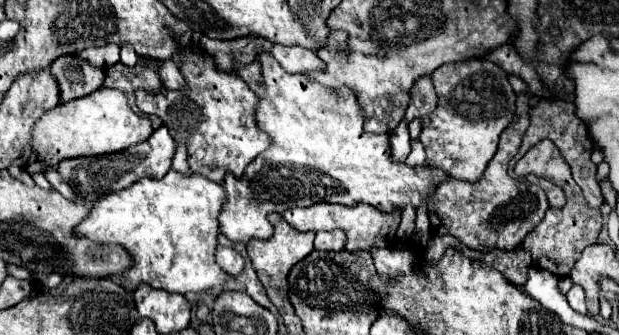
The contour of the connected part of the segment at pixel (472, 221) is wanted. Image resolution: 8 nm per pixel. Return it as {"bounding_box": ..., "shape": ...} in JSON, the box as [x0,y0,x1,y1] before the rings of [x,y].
{"bounding_box":[428,92,548,250],"shape":[[[520,92],[516,98],[514,120],[502,132],[496,156],[488,162],[484,176],[476,184],[448,178],[442,186],[438,186],[434,200],[428,204],[428,216],[434,230],[442,226],[442,232],[456,236],[462,244],[474,250],[486,250],[486,248],[510,250],[510,248],[518,248],[524,236],[542,222],[542,216],[548,210],[546,194],[540,192],[536,184],[508,176],[508,164],[518,154],[522,136],[530,126],[528,112],[530,112],[530,96],[526,92]]]}

